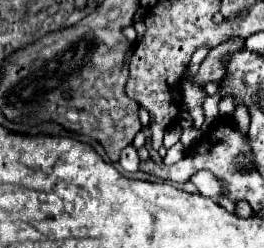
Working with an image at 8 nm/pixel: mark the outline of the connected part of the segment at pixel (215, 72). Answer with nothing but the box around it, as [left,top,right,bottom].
[193,38,243,86]

